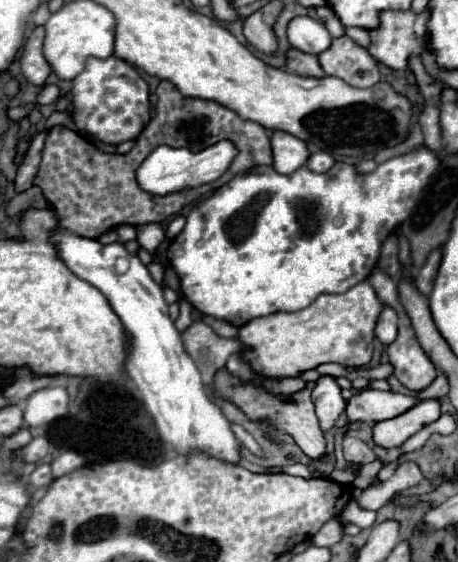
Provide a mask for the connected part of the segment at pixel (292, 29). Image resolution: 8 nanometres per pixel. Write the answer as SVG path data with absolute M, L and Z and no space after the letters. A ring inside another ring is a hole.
M310 16L292 18L286 28L286 34L288 34L288 42L296 50L302 50L306 54L318 54L324 48L328 48L332 42L326 26Z

